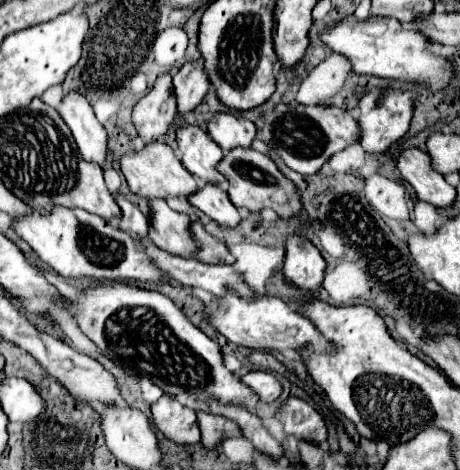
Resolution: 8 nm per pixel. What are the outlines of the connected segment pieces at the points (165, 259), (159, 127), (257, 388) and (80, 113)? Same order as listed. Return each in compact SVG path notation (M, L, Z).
M142 240L146 244L146 254L158 264L158 268L168 274L170 280L176 280L190 288L202 288L212 296L224 296L228 288L236 292L236 296L260 296L232 266L208 266L194 258L180 258L156 248L150 240Z
M162 74L154 88L134 106L134 128L144 144L164 136L176 118L176 98L172 94L172 76Z
M248 372L240 380L242 380L242 384L246 384L248 388L252 388L258 394L260 402L274 402L282 394L280 382L268 372Z
M70 92L66 94L66 98L62 98L56 110L72 130L82 158L88 162L96 162L104 168L106 154L108 154L106 130L96 120L88 100L78 92Z

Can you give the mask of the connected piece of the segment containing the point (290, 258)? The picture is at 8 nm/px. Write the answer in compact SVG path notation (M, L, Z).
M288 236L286 240L286 260L284 278L300 290L316 292L324 280L326 260L314 244L300 236Z

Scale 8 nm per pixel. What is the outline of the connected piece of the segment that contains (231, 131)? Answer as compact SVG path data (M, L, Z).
M222 112L208 124L208 134L224 152L230 152L230 148L250 148L256 138L256 126L242 116Z

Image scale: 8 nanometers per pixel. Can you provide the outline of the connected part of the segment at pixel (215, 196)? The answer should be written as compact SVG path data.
M204 184L200 188L200 192L192 194L188 200L192 206L202 210L206 216L210 216L220 226L234 228L240 222L240 214L236 210L236 206L230 202L228 194L214 184Z

